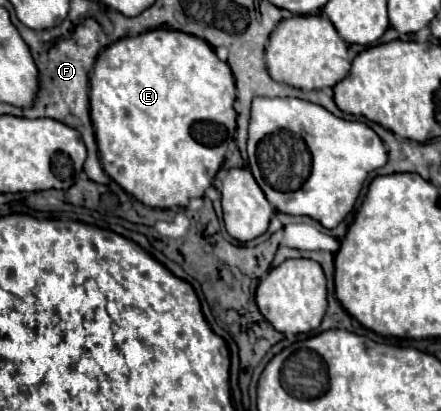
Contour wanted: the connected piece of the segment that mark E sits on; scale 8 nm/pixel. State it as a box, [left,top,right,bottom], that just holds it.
[90,29,236,207]

